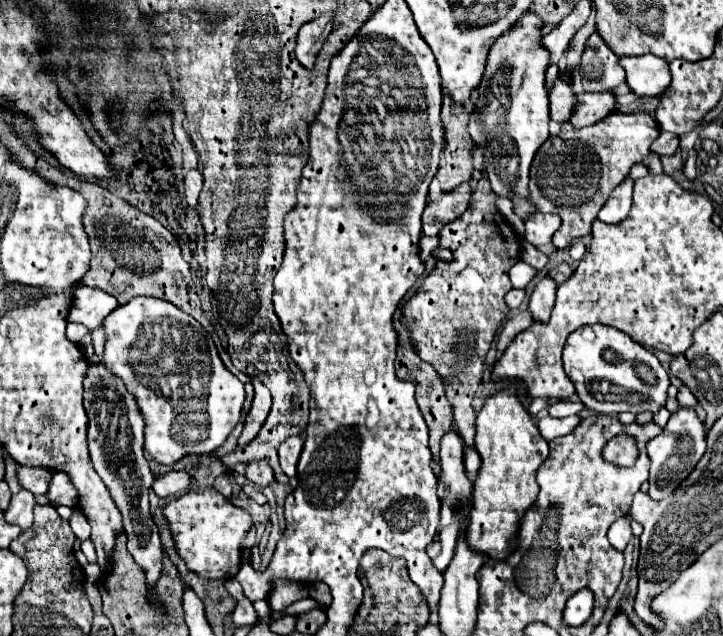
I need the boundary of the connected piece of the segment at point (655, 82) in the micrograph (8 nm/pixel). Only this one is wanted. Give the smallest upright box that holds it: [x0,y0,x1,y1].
[618,56,670,96]

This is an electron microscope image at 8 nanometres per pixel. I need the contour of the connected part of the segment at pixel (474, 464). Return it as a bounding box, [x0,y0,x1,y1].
[466,446,482,474]

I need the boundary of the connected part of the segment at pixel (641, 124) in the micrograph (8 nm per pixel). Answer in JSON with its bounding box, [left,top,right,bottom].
[530,112,662,248]

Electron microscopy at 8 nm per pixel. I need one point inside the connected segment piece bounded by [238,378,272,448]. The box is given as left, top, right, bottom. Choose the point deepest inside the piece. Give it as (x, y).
(258, 413)

